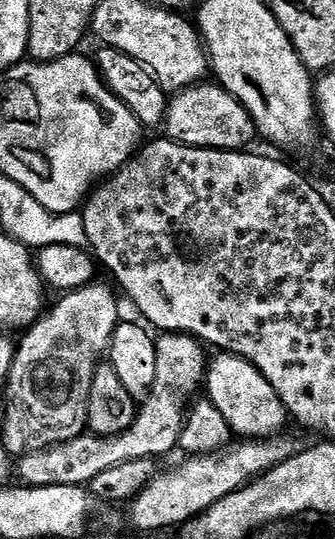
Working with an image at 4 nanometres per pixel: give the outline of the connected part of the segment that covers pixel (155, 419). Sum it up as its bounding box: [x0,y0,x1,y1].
[18,398,182,486]

